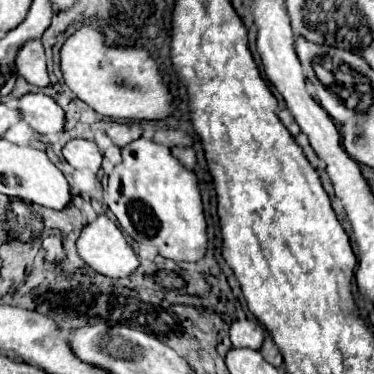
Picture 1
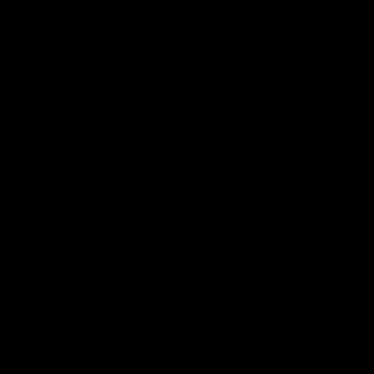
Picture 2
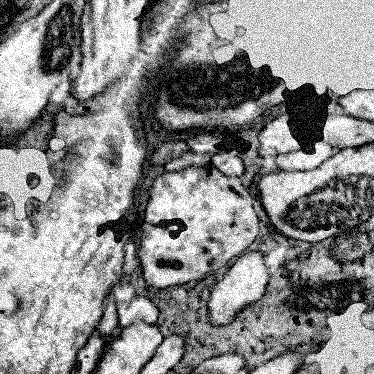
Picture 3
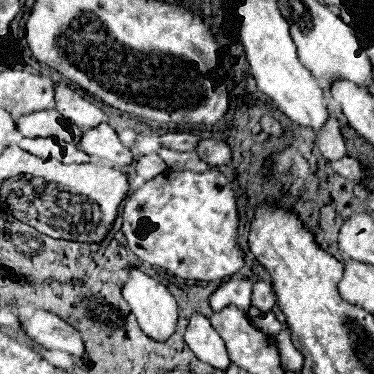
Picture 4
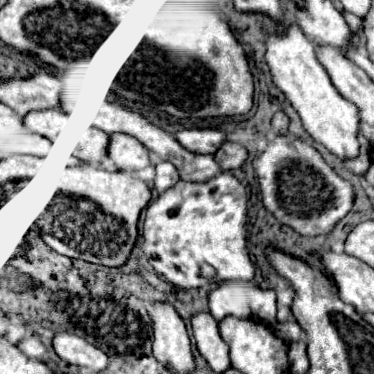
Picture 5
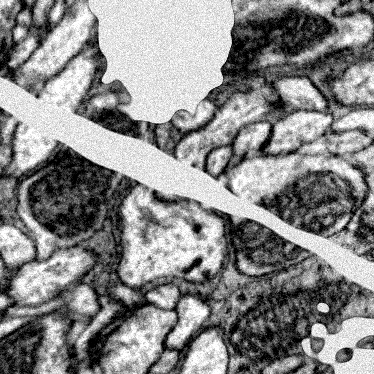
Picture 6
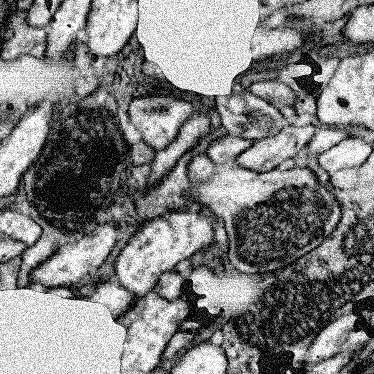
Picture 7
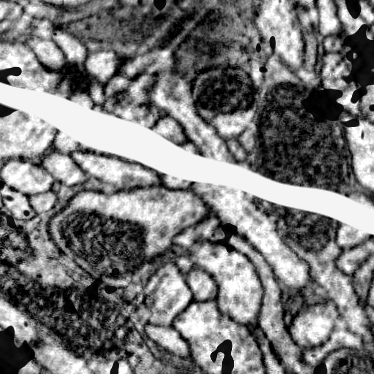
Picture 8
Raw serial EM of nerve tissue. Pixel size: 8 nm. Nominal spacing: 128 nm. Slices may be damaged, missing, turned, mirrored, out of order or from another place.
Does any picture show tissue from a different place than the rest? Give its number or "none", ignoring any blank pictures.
none

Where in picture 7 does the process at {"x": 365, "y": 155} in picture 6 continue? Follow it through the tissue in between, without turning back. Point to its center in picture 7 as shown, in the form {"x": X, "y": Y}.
{"x": 345, "y": 179}

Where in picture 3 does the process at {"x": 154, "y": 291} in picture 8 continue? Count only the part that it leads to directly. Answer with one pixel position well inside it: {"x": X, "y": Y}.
{"x": 172, "y": 349}

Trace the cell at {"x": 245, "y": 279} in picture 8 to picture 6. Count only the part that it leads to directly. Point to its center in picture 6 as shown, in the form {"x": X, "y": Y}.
{"x": 174, "y": 241}

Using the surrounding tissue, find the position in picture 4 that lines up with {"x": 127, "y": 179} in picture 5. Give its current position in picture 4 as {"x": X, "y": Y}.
{"x": 118, "y": 174}

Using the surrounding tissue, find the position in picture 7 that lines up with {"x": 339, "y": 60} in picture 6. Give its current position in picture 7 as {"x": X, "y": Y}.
{"x": 339, "y": 61}

